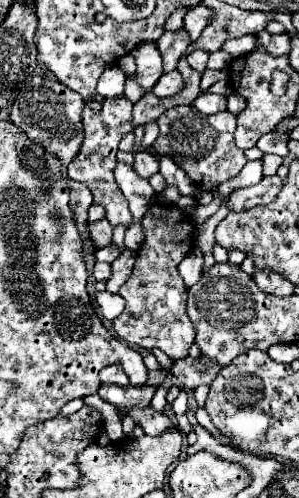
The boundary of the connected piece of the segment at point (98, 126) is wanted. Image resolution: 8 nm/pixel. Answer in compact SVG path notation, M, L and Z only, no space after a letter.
M122 95L122 97L106 97L102 101L102 109L94 111L88 105L84 105L82 111L82 125L84 125L84 141L78 157L70 161L68 165L68 177L74 181L82 181L90 187L94 203L100 203L106 209L106 219L110 225L124 225L130 227L134 223L134 217L128 209L128 201L122 195L116 179L114 179L114 167L118 165L116 161L116 151L120 139L124 139L130 131L134 131L132 125L132 103Z

